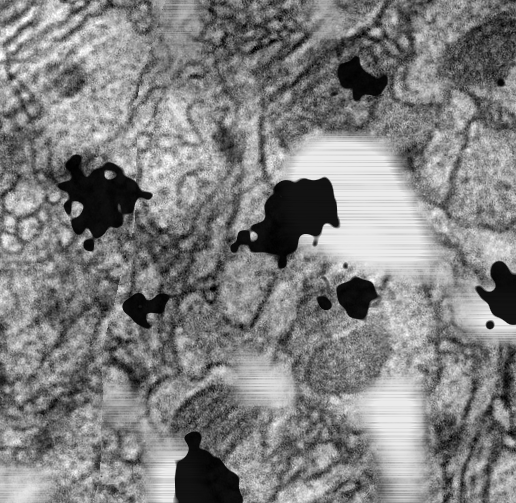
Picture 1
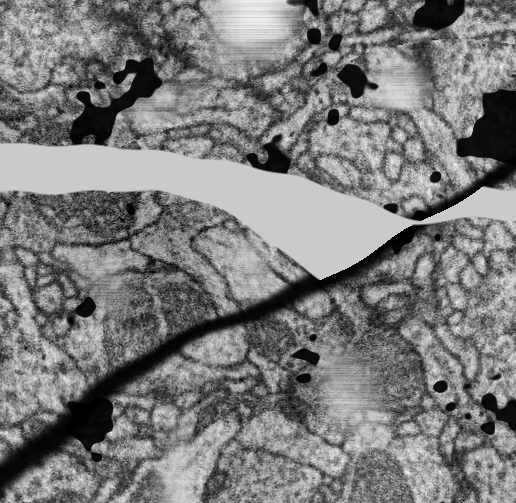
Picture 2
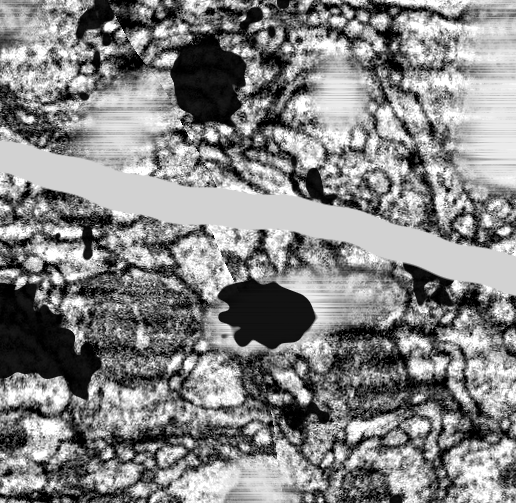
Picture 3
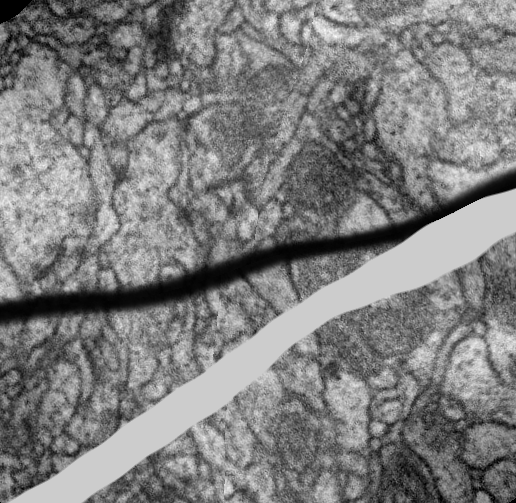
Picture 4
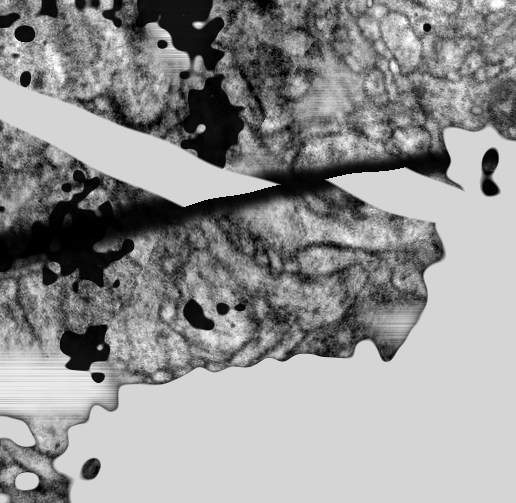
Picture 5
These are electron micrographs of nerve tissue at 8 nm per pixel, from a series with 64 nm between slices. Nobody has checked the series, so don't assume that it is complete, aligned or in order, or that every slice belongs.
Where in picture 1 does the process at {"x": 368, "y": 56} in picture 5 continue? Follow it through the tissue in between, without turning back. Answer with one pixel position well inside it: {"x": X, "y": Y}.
{"x": 42, "y": 245}

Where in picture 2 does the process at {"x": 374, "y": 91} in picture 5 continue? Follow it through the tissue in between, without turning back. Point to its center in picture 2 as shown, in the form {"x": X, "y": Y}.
{"x": 384, "y": 58}

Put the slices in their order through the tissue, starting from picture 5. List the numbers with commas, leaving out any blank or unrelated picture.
5, 1, 2, 3, 4

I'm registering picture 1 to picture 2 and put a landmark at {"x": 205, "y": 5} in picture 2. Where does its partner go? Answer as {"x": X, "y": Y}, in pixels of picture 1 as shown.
{"x": 22, "y": 373}

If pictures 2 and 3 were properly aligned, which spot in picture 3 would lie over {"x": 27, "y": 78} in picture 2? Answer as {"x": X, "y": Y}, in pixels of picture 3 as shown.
{"x": 45, "y": 92}

